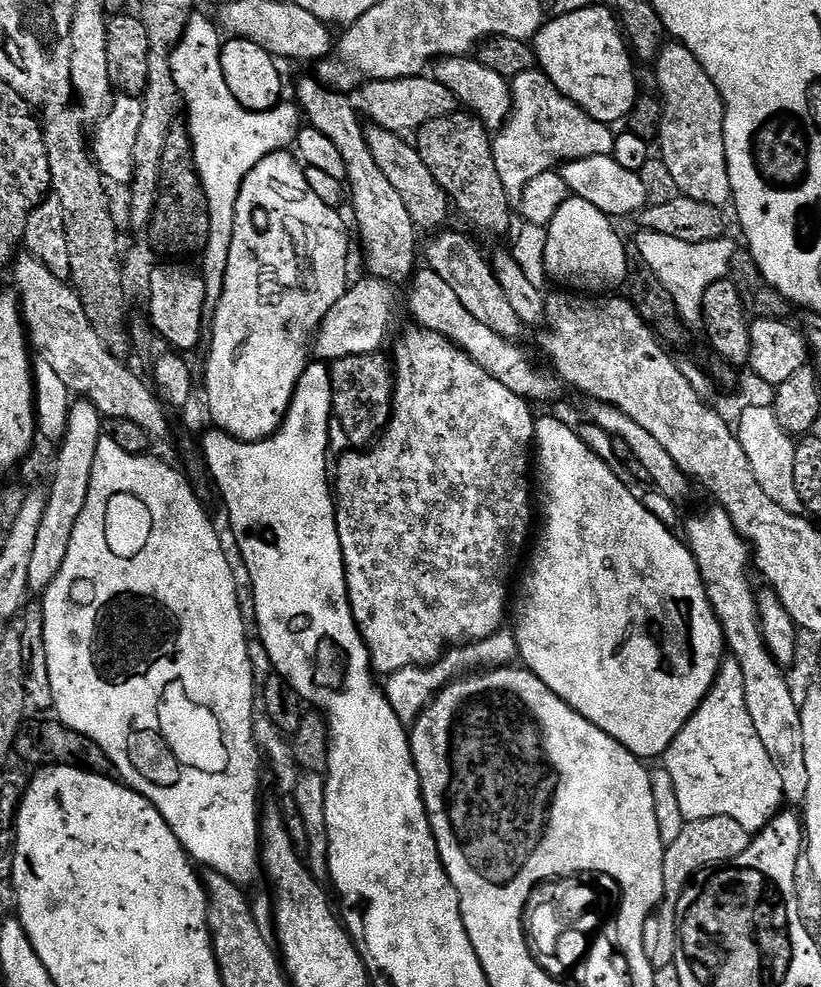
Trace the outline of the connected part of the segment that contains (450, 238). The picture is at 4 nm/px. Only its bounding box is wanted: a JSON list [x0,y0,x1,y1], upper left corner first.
[427,230,526,341]

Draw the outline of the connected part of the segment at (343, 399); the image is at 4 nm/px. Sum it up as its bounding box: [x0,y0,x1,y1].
[328,351,394,450]

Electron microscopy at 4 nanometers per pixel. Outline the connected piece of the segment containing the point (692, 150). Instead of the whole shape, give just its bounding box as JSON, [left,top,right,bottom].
[654,42,732,208]

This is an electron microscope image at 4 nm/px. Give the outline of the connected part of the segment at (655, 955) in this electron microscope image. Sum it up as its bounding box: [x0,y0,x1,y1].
[642,816,749,970]

